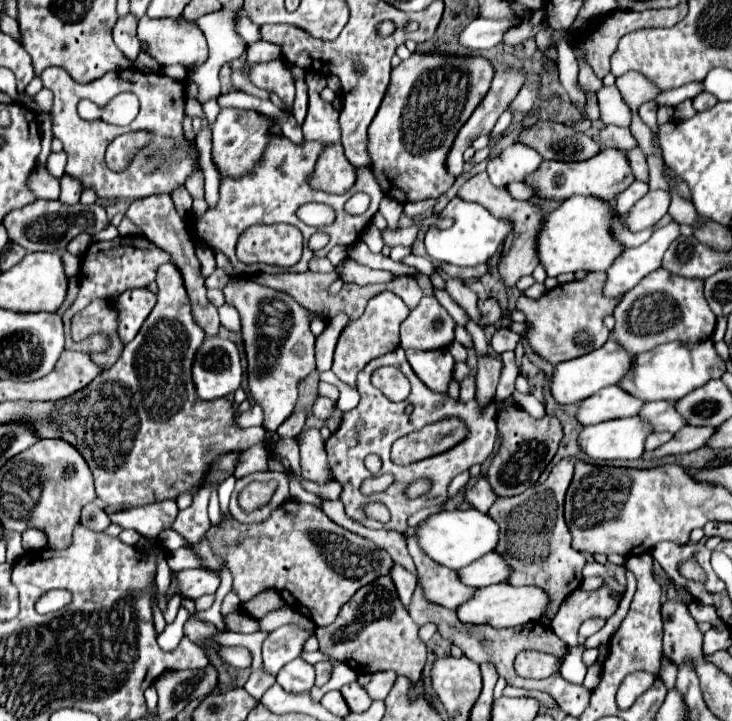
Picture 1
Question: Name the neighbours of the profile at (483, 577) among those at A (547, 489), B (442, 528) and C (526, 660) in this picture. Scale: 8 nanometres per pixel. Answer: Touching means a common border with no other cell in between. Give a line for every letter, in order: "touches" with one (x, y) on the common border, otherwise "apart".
A: touches (506, 562)
B: touches (476, 559)
C: apart

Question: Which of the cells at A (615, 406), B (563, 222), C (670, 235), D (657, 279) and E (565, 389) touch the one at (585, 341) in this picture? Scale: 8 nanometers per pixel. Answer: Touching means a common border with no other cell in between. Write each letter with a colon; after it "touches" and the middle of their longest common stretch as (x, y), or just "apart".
A: apart
B: touches (596, 271)
C: touches (605, 294)
D: touches (617, 304)
E: touches (583, 354)

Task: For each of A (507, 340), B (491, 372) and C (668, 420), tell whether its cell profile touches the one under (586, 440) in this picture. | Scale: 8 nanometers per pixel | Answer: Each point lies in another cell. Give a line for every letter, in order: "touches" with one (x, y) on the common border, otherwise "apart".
A: apart
B: apart
C: touches (646, 421)

